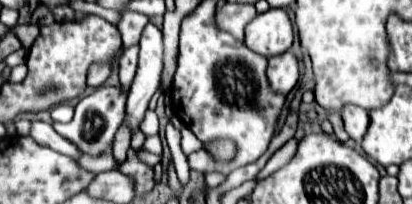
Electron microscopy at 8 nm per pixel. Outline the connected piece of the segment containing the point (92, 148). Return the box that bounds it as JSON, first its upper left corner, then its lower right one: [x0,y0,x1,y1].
[53,87,125,155]

